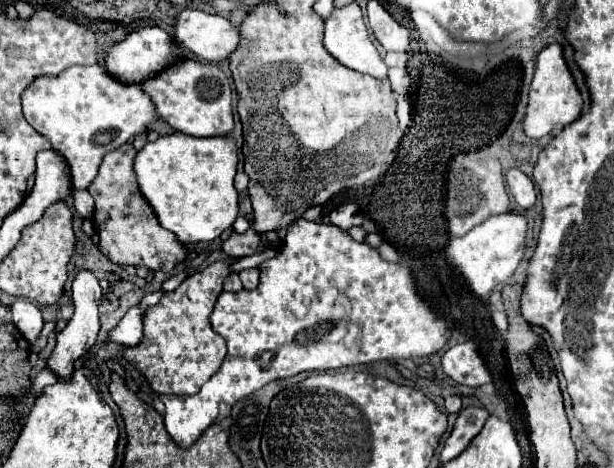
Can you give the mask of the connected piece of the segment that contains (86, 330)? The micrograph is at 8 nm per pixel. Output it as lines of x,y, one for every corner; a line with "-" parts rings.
78,271
74,281
72,281
72,303
74,303
74,315
70,317
68,325
58,333
58,343
56,349
52,353
52,357
48,359
50,367
56,371
58,377
70,377
74,371
74,361
78,357
82,357
86,351
92,349
92,345
96,343
98,331
100,331
100,321
98,321
98,303
102,297
102,289
98,285
98,277
92,271

